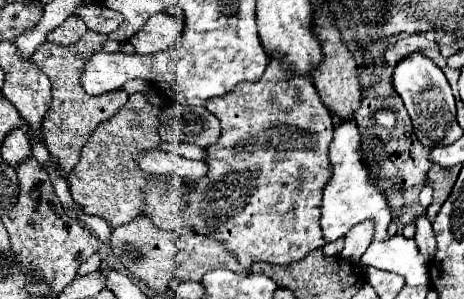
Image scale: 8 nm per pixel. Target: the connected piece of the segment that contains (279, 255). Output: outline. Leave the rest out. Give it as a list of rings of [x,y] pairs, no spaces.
[[[272,58],[258,82],[242,82],[236,90],[222,98],[212,98],[206,104],[206,108],[220,120],[222,136],[214,146],[206,148],[206,164],[210,168],[208,176],[190,184],[192,192],[188,194],[188,206],[184,210],[174,206],[176,196],[172,190],[154,182],[150,182],[146,190],[146,214],[158,228],[178,230],[190,226],[198,234],[212,234],[228,246],[244,268],[250,268],[252,262],[290,264],[304,258],[310,250],[324,246],[320,230],[320,202],[324,186],[328,184],[328,178],[332,178],[328,146],[332,142],[334,124],[308,76],[286,80],[286,74],[282,78],[276,74],[284,74],[284,66]]]

